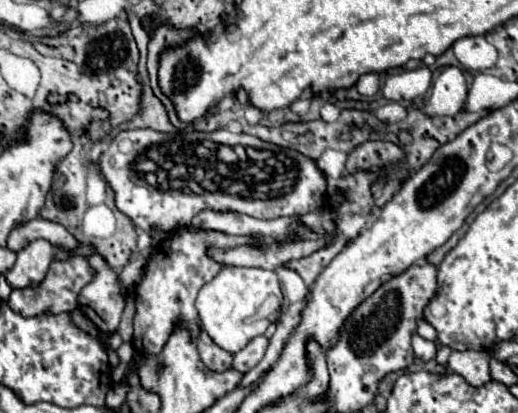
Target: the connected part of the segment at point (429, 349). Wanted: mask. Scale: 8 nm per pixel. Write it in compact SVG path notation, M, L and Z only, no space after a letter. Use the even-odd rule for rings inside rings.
M412 334L412 348L420 360L432 360L436 356L436 344L430 340L424 340L418 334Z

